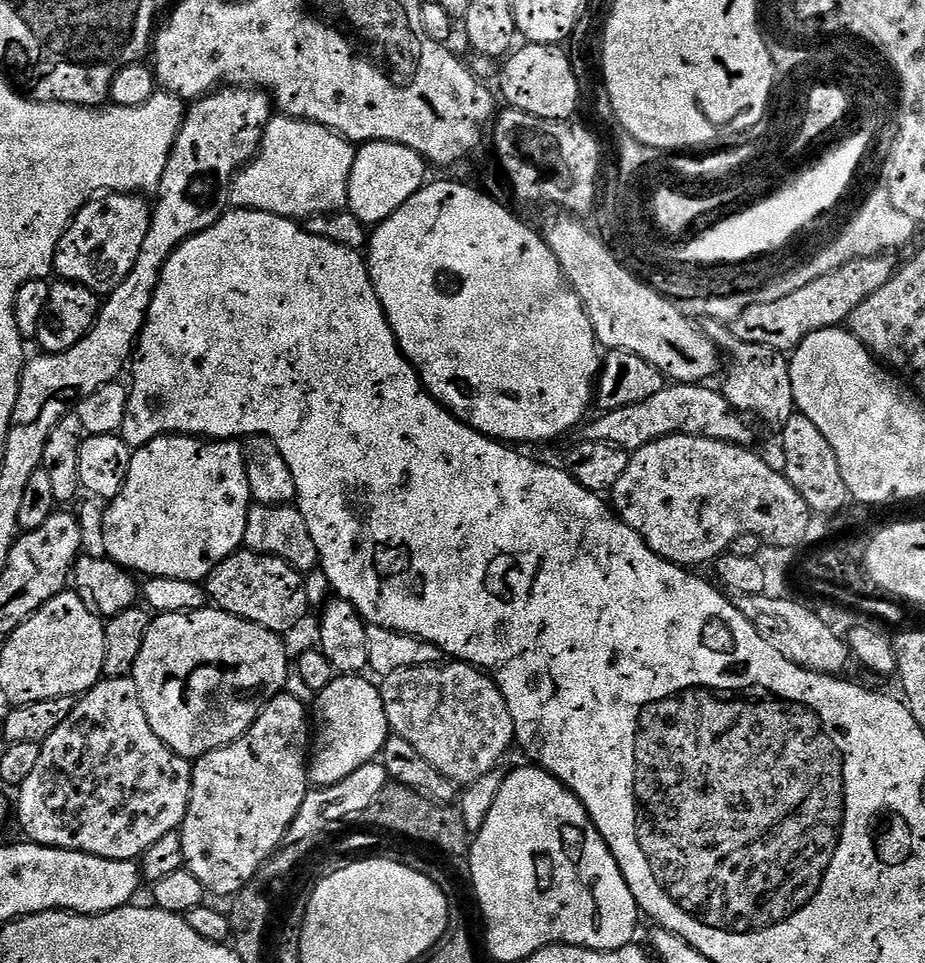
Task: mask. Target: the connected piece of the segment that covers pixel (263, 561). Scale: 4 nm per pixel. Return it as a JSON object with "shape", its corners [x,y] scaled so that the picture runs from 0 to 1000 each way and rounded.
{"shape":[[[256,571],[225,597],[223,614],[226,624],[239,636],[269,644],[293,656],[308,658],[322,651],[333,636],[333,611],[329,602],[326,595],[305,579]]]}

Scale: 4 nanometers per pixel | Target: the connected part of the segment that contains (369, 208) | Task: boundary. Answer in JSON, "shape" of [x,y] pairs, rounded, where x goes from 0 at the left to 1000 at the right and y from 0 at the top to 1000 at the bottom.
{"shape":[[[406,145],[390,151],[381,164],[375,189],[375,219],[396,235],[411,233],[458,194],[463,187],[461,177],[463,170],[458,163],[432,148]]]}

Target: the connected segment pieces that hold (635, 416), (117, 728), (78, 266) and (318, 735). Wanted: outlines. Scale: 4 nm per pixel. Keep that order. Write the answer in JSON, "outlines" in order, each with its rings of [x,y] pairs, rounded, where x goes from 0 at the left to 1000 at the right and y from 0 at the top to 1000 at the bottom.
{"outlines":[[[[723,398],[711,405],[707,413],[698,413],[698,417],[645,431],[645,436],[637,435],[629,444],[630,456],[658,461],[680,471],[721,453],[758,453],[786,461],[812,462],[813,444],[808,440],[810,437],[791,424],[778,405],[765,402],[770,401]]],[[[142,701],[122,702],[109,705],[90,723],[82,727],[80,737],[58,762],[54,762],[43,773],[41,792],[32,808],[22,815],[19,826],[15,831],[15,847],[22,850],[22,860],[27,864],[29,871],[36,876],[49,876],[52,881],[75,881],[81,885],[92,885],[102,887],[106,891],[123,891],[124,893],[145,893],[150,894],[157,885],[162,883],[179,866],[191,863],[201,849],[201,841],[205,837],[205,820],[208,819],[208,795],[209,790],[202,789],[200,785],[195,785],[188,779],[184,779],[166,762],[162,750],[158,746],[158,737],[154,737],[154,725],[149,721],[149,712],[143,706]]],[[[126,199],[101,206],[74,232],[72,239],[56,266],[59,286],[67,291],[93,297],[105,305],[116,305],[126,299],[145,280],[149,260],[162,239],[164,216],[155,202]]],[[[359,709],[341,724],[339,767],[335,773],[333,813],[344,818],[368,814],[387,795],[403,792],[419,769],[422,757],[417,737],[405,726],[388,727],[381,710]]]]}

